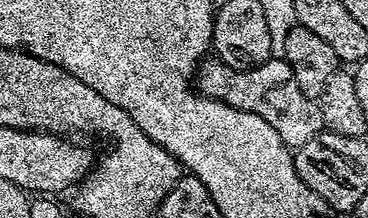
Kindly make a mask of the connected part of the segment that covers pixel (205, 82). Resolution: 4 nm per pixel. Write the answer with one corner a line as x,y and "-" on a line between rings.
219,59
205,60
198,69
198,89
205,97
262,115
289,147
298,147
326,129
319,104
298,87
294,71
283,59
273,59
253,69
235,69

